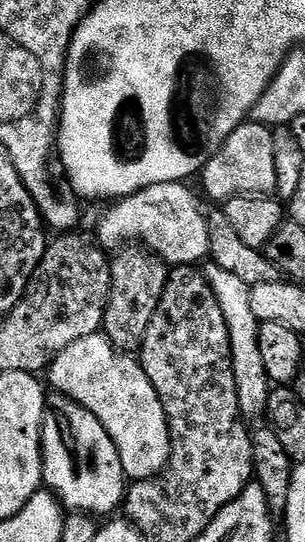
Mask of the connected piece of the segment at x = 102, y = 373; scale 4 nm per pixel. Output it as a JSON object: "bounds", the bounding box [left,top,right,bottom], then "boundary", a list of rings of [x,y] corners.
{"bounds":[47,333,171,482],"boundary":[[[93,333],[65,348],[50,364],[47,376],[58,394],[93,413],[117,445],[124,476],[143,482],[162,474],[171,459],[171,430],[156,387],[136,359],[118,355],[110,336]]]}

